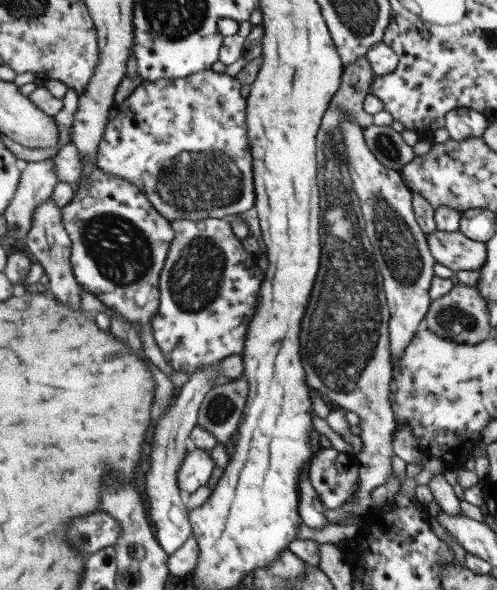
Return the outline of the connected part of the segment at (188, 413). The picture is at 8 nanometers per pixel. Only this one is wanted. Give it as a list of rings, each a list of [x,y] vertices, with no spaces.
[[[240,354],[224,357],[218,363],[198,367],[196,371],[190,373],[188,381],[177,390],[172,408],[168,414],[160,420],[152,444],[152,454],[150,455],[150,469],[146,473],[146,492],[149,498],[150,518],[156,526],[156,536],[158,544],[170,556],[176,552],[193,534],[192,525],[188,518],[188,508],[182,492],[177,484],[177,474],[181,464],[191,446],[190,434],[198,422],[198,409],[204,400],[205,394],[220,380],[220,378],[238,378],[243,374],[244,358]]]

